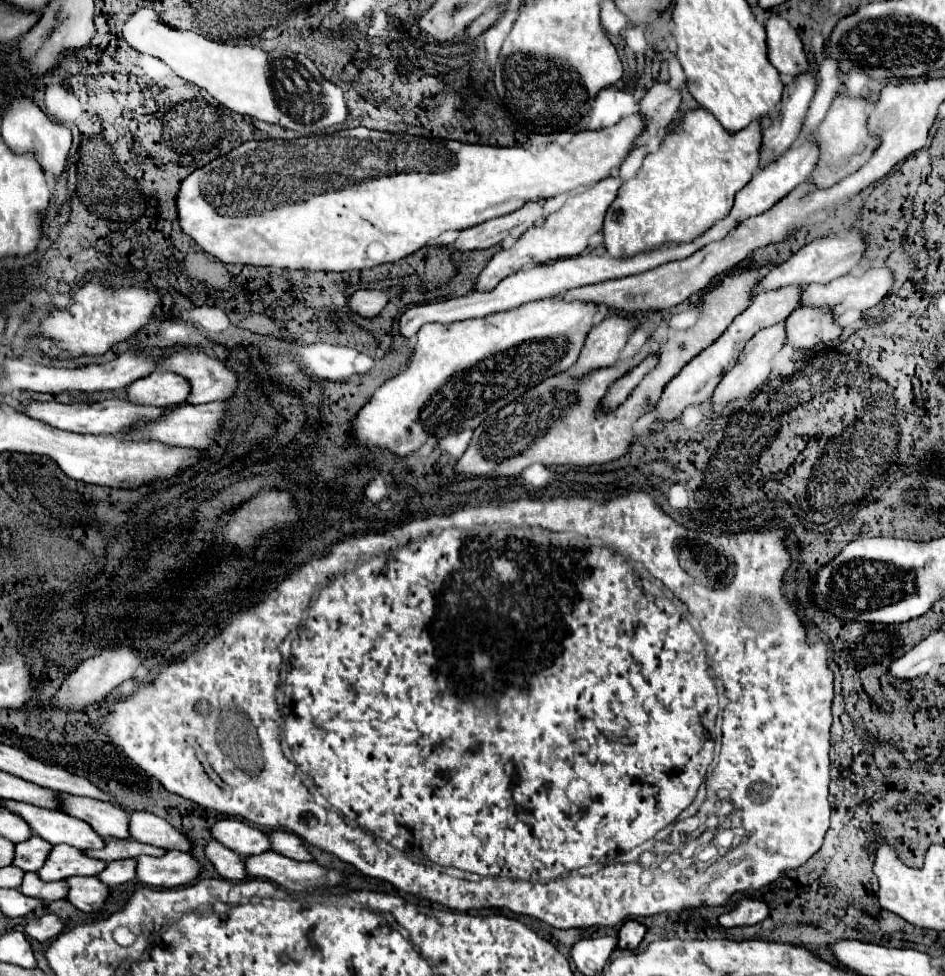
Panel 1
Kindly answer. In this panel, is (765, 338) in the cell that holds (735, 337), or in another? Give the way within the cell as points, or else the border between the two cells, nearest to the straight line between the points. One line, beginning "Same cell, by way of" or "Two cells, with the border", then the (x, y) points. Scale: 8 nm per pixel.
Two cells, with the border (709, 402), (722, 377), (738, 361), (738, 357), (744, 350), (746, 343), (760, 329), (785, 322)

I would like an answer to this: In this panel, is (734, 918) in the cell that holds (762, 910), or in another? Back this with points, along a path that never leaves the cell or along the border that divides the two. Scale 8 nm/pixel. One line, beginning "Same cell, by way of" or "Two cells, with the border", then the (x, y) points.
Same cell, by way of (750, 904), (745, 909)

